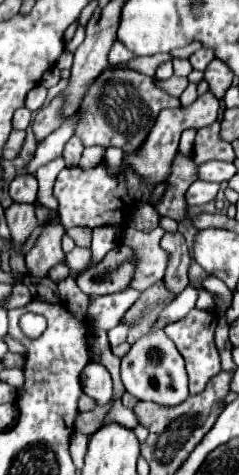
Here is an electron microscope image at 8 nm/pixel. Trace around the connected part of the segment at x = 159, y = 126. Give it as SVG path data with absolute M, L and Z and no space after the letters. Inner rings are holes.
M207 90L205 94L201 94L191 106L187 108L175 108L175 110L161 110L161 114L157 116L155 120L155 126L153 130L149 132L143 148L135 154L127 154L123 158L125 166L133 166L141 176L145 176L147 182L153 182L153 184L159 184L161 180L167 178L169 174L169 166L171 166L171 160L177 152L177 146L179 146L179 136L185 128L203 128L211 122L217 120L217 114L219 114L219 106L221 102L215 98L215 94L211 90Z

